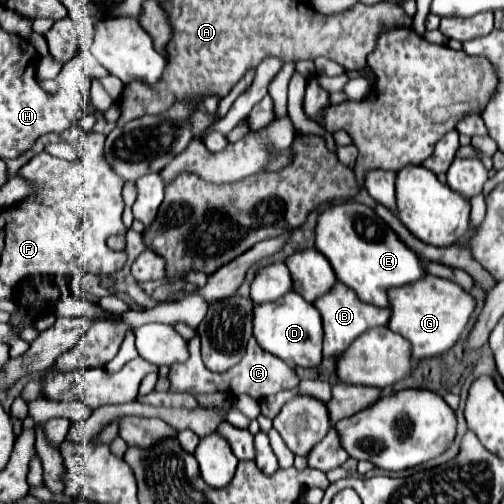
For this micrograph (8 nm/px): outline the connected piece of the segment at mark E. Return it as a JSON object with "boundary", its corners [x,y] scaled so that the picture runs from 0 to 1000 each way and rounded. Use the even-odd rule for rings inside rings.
{"boundary":[[[716,403],[653,411],[629,438],[625,490],[653,514],[677,562],[696,569],[716,597],[748,609],[772,609],[768,577],[776,569],[823,562],[843,550],[831,506],[812,494],[736,411]]]}

